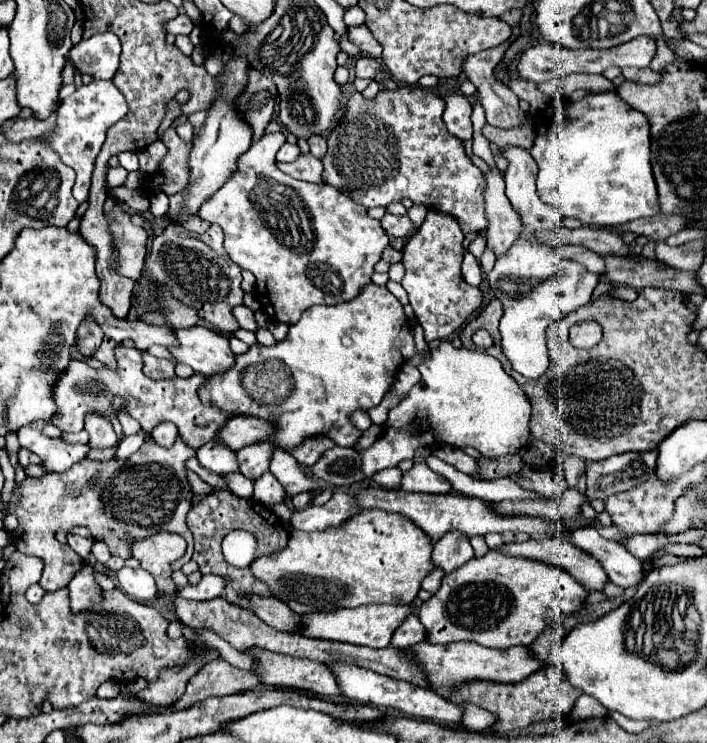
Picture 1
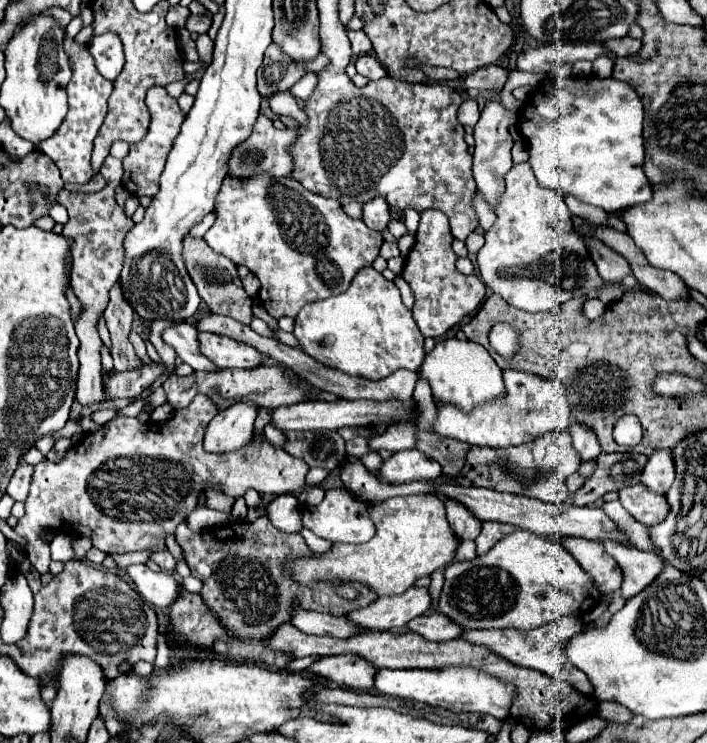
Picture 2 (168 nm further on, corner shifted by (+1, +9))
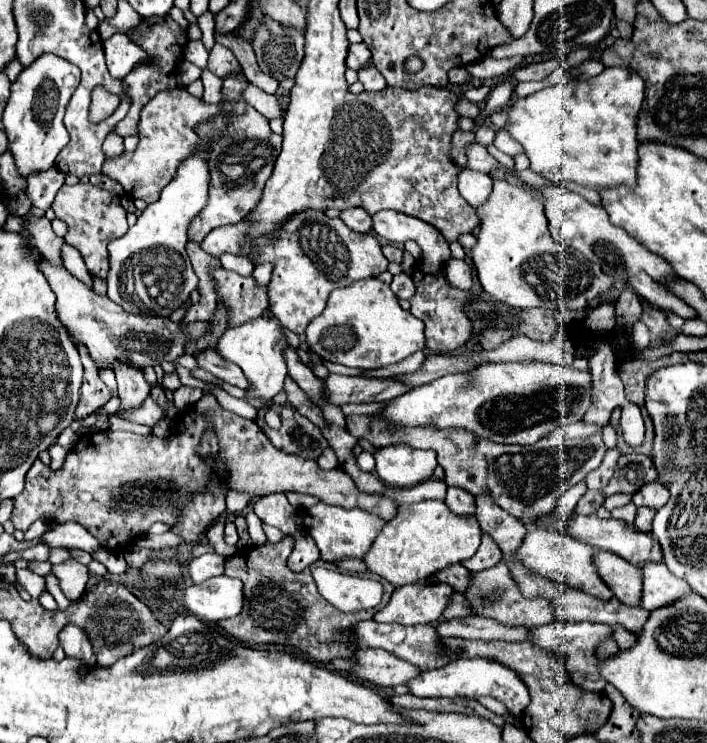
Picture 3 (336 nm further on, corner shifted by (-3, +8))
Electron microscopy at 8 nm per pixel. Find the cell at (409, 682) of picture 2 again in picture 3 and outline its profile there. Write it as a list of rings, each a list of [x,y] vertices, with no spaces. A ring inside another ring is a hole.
[[[472,658],[472,660],[452,660],[442,668],[434,668],[434,670],[420,670],[418,676],[414,676],[410,682],[406,682],[408,692],[420,698],[454,698],[454,696],[462,696],[462,698],[480,698],[480,696],[492,696],[496,700],[500,700],[512,716],[522,716],[524,708],[530,702],[530,694],[528,688],[524,686],[524,682],[520,682],[520,678],[516,678],[516,674],[512,674],[512,670],[508,670],[506,666],[500,666],[498,662],[488,662],[484,658]]]

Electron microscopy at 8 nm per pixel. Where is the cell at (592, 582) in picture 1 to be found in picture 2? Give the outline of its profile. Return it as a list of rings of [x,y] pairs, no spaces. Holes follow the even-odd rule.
[[[568,537],[564,539],[566,549],[582,565],[582,569],[594,577],[594,583],[600,593],[614,593],[620,589],[624,575],[616,561],[606,553],[604,545],[598,541]]]

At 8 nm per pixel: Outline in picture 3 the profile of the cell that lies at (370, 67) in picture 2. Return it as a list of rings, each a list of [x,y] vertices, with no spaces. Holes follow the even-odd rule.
[[[372,64],[358,70],[358,80],[364,84],[364,90],[370,90],[370,92],[378,92],[378,90],[384,90],[388,86],[384,82],[382,74]]]

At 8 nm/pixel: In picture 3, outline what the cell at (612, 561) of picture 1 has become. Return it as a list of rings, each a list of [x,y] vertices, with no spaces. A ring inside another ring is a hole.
[[[662,562],[642,564],[642,580],[644,582],[642,582],[640,606],[644,610],[668,606],[690,590],[688,582],[674,576]]]

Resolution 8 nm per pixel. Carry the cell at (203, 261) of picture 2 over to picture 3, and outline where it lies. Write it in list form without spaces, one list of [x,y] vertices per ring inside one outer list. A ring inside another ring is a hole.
[[[214,266],[210,268],[210,278],[220,304],[226,308],[230,328],[260,318],[268,308],[266,288],[256,286],[252,276],[244,278],[224,266]]]

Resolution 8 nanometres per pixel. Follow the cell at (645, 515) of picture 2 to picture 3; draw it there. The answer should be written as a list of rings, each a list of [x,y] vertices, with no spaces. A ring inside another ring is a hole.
[[[640,506],[640,508],[638,508],[638,514],[636,514],[636,522],[634,522],[634,526],[636,526],[638,530],[642,530],[642,532],[650,532],[654,514],[656,514],[656,510],[654,510],[654,508]]]

